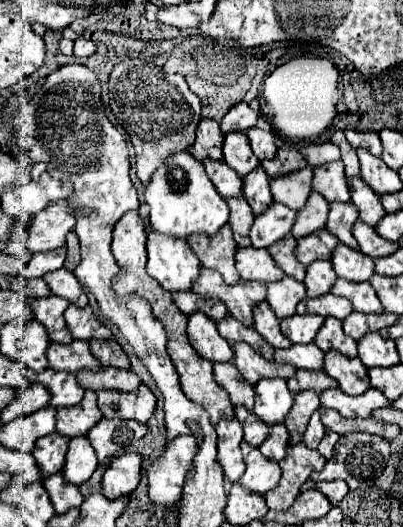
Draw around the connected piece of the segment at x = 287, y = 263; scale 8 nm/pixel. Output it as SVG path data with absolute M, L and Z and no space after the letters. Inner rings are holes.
M287 235L283 237L279 243L273 243L269 249L271 257L275 259L275 263L289 275L289 277L295 277L297 281L303 281L305 279L305 265L299 263L295 259L295 243L297 239L293 235Z

